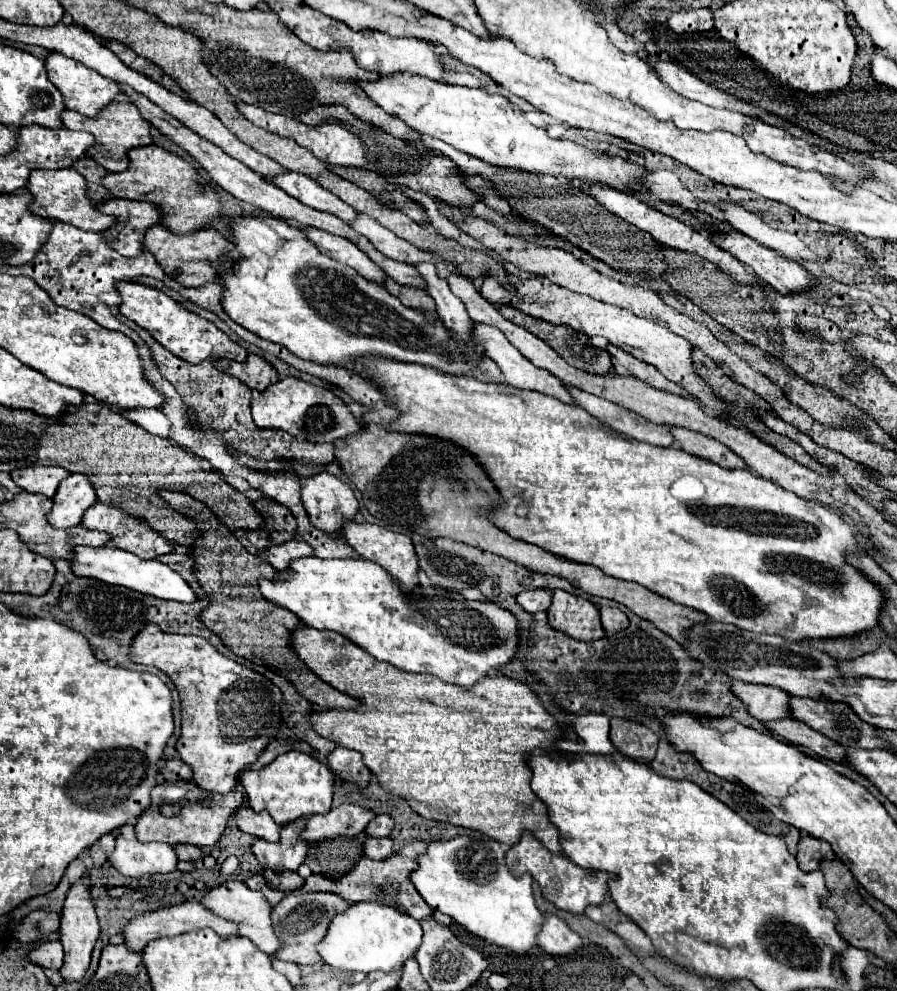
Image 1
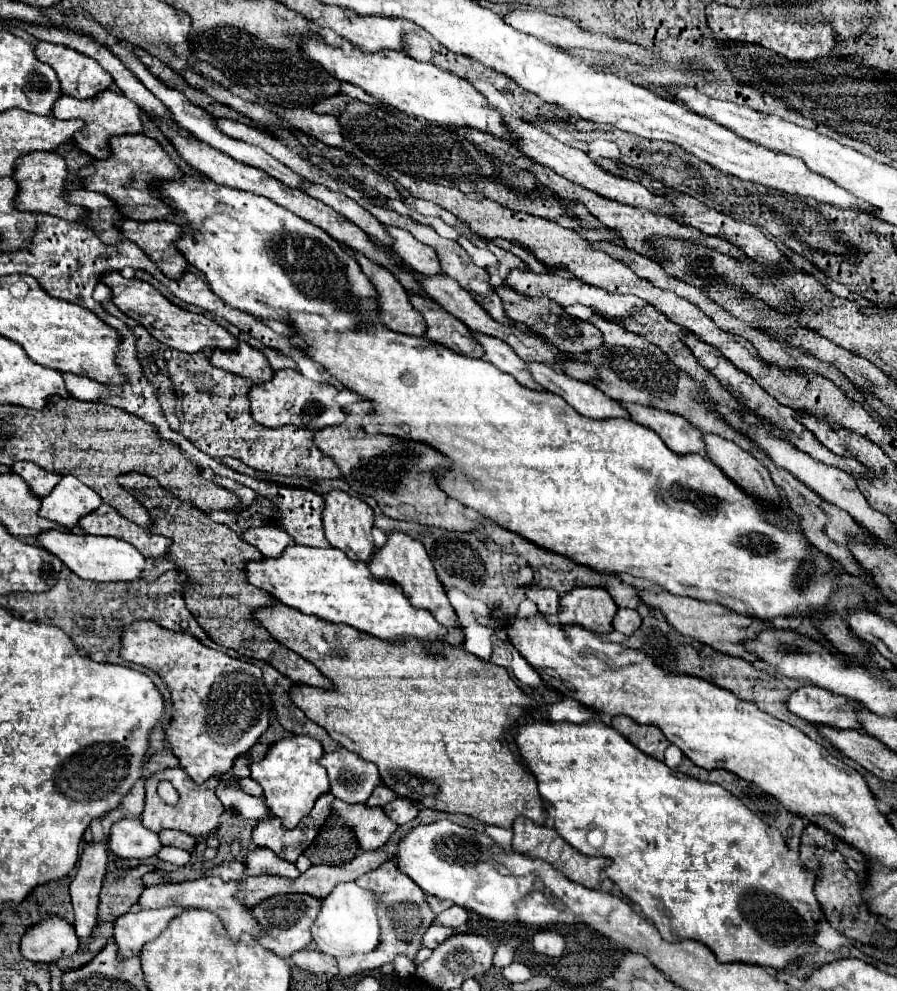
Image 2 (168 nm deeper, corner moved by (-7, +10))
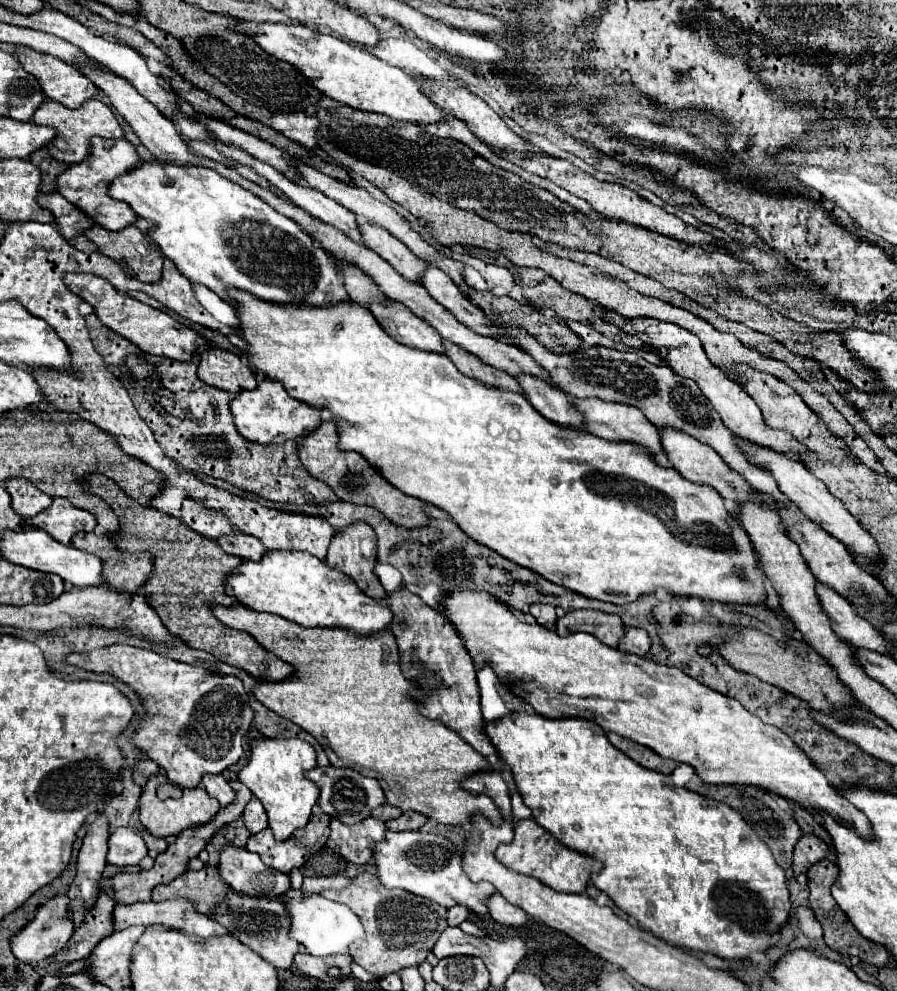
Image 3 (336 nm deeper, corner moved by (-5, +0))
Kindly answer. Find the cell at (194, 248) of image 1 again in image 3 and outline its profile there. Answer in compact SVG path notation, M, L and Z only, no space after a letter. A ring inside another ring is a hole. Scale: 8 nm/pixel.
M91 226L85 230L87 238L95 244L99 254L127 266L127 272L141 282L157 282L161 278L163 260L149 246L147 236L135 228L127 226L117 232L109 232L101 226Z

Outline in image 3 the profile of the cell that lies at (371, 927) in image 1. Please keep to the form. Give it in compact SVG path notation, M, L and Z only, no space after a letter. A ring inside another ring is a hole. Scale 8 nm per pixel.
M287 890L283 906L291 918L289 936L303 944L311 956L349 954L351 942L363 938L363 926L347 906L331 902L321 894L305 894L303 890Z

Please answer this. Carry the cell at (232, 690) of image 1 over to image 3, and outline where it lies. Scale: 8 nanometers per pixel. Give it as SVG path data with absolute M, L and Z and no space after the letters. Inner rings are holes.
M121 644L91 652L69 652L65 662L87 672L111 674L133 688L145 708L145 718L133 734L133 744L157 762L173 784L195 788L201 784L203 774L221 774L243 758L253 710L239 678L211 674L201 666L197 668L155 654L153 650Z

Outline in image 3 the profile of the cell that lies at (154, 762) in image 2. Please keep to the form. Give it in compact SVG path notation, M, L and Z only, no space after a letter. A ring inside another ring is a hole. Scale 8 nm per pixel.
M149 758L139 760L139 762L133 766L133 782L135 782L137 786L145 786L147 778L153 776L153 774L157 774L157 772L159 772L159 766L157 766L155 762L151 762Z

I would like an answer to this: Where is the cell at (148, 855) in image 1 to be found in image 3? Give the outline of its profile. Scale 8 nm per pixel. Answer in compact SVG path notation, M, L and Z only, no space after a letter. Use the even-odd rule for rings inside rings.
M117 828L109 836L107 862L113 866L135 866L147 856L147 846L137 830Z

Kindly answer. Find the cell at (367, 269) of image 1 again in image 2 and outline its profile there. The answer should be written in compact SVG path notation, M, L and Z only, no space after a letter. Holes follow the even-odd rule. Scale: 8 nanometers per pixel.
M357 250L351 252L355 260L361 264L365 276L373 280L373 286L381 296L381 308L385 308L385 326L399 334L409 334L409 336L425 334L425 320L421 320L421 314L409 304L407 292L401 286L401 282L395 278L395 274L385 266L377 264L375 260L367 258L365 254Z

